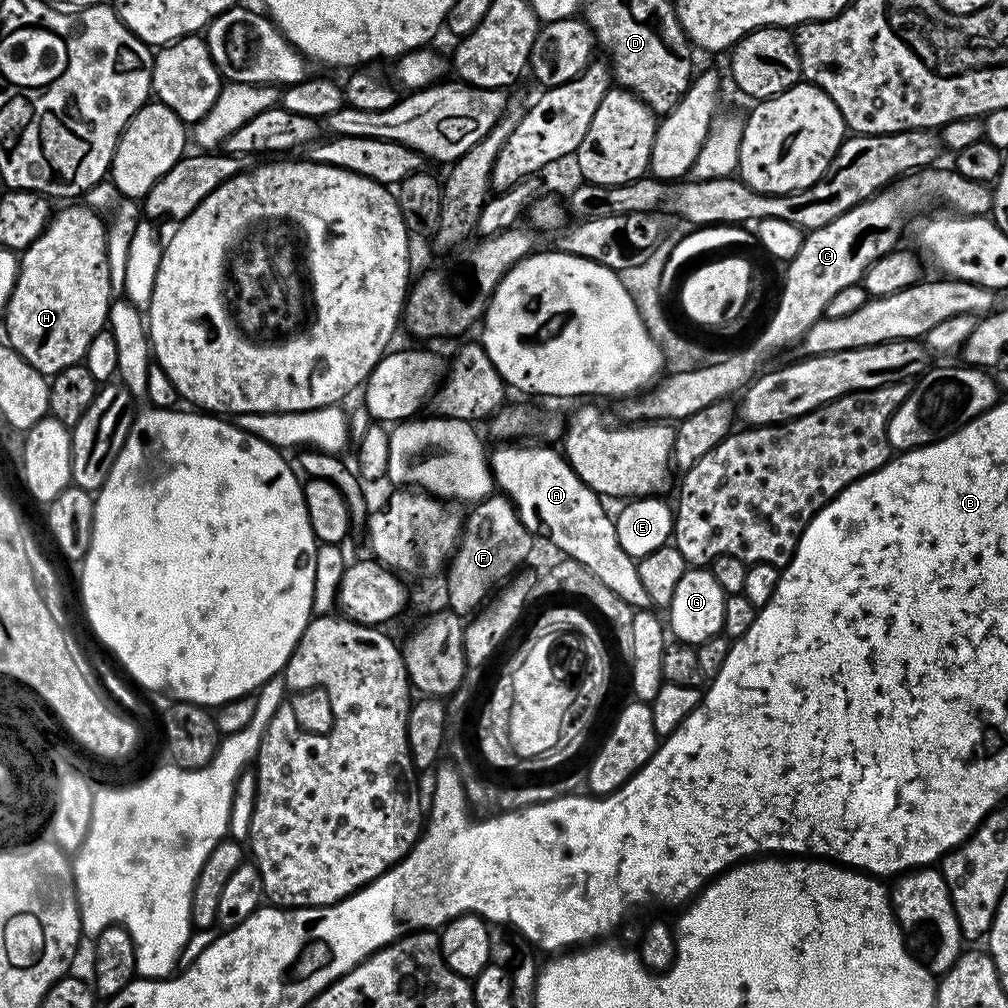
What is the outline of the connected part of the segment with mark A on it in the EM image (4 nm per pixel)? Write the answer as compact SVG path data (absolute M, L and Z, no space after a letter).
M500 446L496 453L491 453L490 467L494 477L494 484L503 495L511 500L520 520L526 526L526 530L533 534L539 533L540 524L548 531L550 539L556 543L556 548L569 560L582 562L590 574L598 578L598 582L603 582L605 586L610 586L614 590L617 601L622 605L629 604L632 610L648 610L652 608L649 596L638 578L636 560L618 542L616 533L616 521L604 509L605 501L578 474L573 470L571 464L559 451L552 448L512 448L516 446Z

